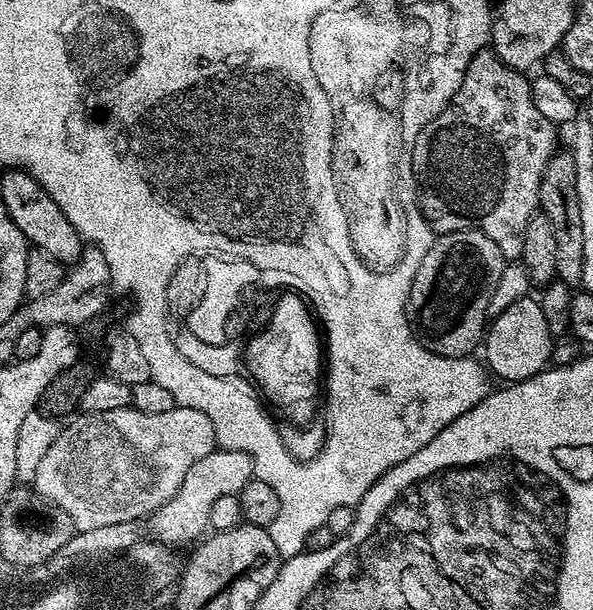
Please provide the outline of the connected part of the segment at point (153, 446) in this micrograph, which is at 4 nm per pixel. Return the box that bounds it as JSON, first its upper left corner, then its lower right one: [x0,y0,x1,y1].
[32,405,215,531]

